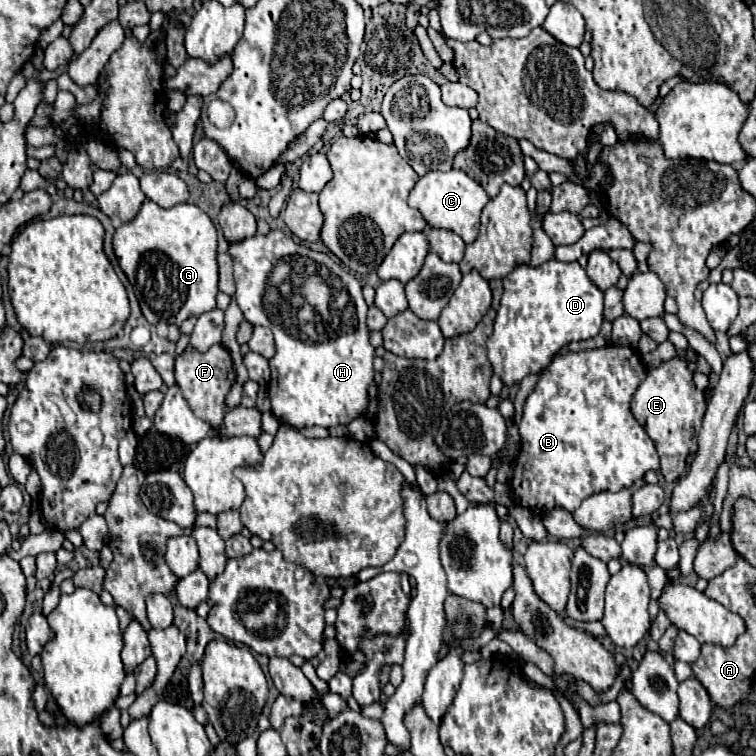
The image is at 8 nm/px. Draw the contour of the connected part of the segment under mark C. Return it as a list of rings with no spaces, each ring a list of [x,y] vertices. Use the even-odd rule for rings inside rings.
[[[450,169],[446,173],[444,171],[426,173],[424,177],[418,179],[408,197],[408,205],[418,209],[430,227],[450,229],[458,233],[464,239],[464,243],[474,243],[474,239],[478,237],[480,213],[488,201],[490,197],[486,195],[484,187],[460,169]]]

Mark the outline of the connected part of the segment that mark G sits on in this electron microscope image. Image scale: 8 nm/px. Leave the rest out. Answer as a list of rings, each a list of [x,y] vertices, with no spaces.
[[[146,199],[130,223],[124,223],[114,233],[114,253],[122,271],[128,275],[134,293],[140,301],[142,313],[148,323],[168,321],[180,325],[190,315],[200,315],[216,307],[218,293],[217,232],[210,217],[196,205],[182,203],[172,209],[162,209],[154,201]]]

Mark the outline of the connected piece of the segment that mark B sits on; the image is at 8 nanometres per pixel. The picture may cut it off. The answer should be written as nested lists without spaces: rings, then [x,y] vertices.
[[[608,345],[602,349],[556,353],[554,359],[542,369],[540,381],[528,395],[524,405],[524,417],[520,423],[522,453],[514,467],[514,479],[510,481],[516,503],[530,511],[542,511],[562,507],[574,511],[586,497],[602,491],[620,491],[632,487],[646,471],[658,471],[658,453],[644,427],[630,413],[630,399],[638,385],[646,377],[646,367],[640,361],[638,351],[630,347]]]

